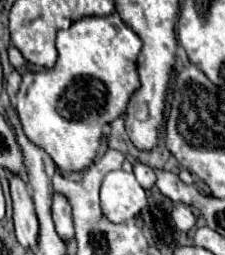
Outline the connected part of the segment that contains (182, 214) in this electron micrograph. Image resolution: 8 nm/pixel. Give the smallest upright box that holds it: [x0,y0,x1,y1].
[172,203,196,231]

